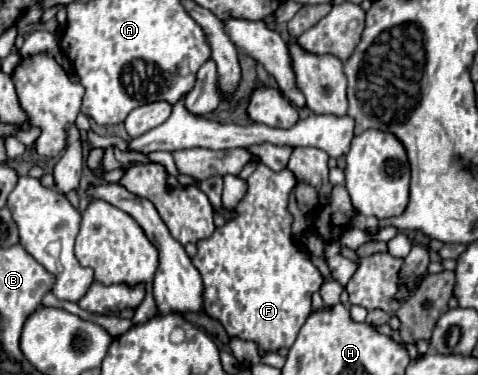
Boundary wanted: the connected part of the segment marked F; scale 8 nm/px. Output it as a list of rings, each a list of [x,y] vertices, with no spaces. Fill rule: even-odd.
[[[259,164],[247,178],[247,192],[233,208],[233,216],[209,238],[197,242],[195,268],[203,276],[203,308],[217,318],[229,336],[255,342],[265,352],[289,348],[311,314],[311,296],[319,292],[323,276],[293,234],[289,198],[295,188],[291,170],[273,172]]]

